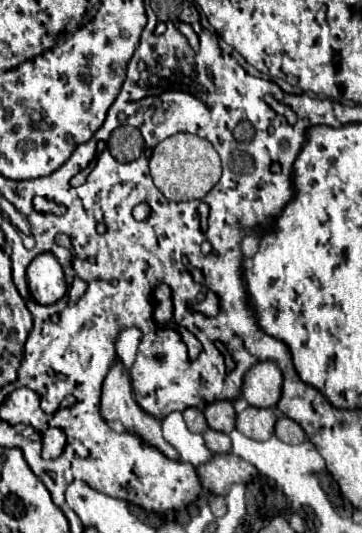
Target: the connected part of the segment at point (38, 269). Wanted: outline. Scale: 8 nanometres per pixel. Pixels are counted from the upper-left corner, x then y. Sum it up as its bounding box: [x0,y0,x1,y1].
[27,253,67,305]

